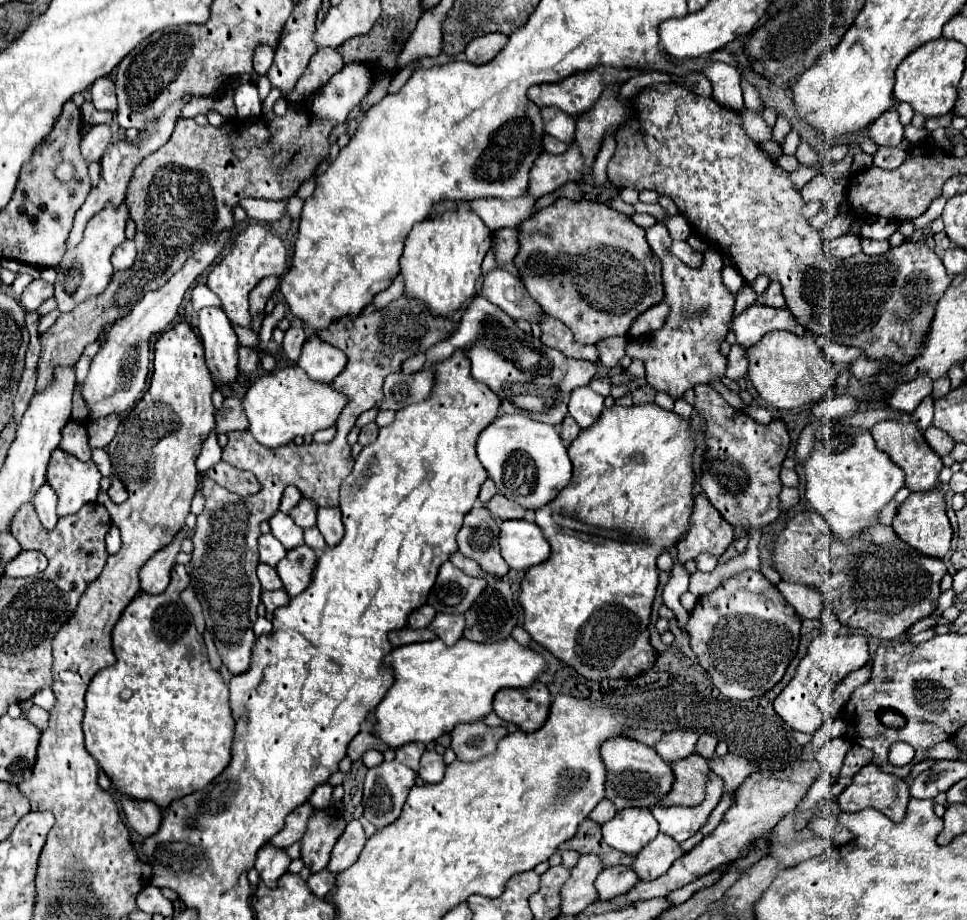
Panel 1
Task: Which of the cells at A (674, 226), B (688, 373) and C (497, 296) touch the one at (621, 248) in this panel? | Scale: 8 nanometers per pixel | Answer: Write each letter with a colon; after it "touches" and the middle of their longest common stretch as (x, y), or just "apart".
A: apart
B: touches (660, 262)
C: touches (530, 294)

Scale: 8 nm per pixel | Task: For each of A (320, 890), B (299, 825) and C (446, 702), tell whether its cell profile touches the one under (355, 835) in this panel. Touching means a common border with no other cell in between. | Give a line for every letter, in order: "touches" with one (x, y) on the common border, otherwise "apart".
A: touches (330, 871)
B: apart
C: apart

